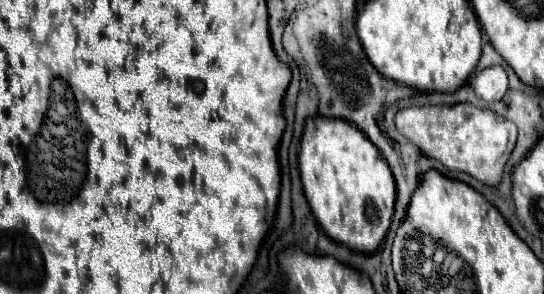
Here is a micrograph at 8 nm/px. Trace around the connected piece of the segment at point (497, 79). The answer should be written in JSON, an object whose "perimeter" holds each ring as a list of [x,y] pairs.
{"perimeter":[[[494,65],[494,67],[488,67],[486,71],[478,73],[474,77],[474,91],[486,103],[500,101],[508,91],[506,71],[500,65]]]}

